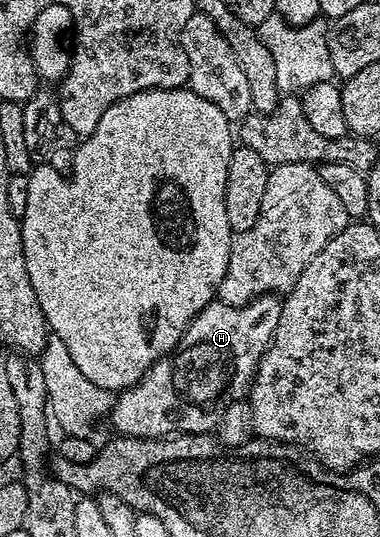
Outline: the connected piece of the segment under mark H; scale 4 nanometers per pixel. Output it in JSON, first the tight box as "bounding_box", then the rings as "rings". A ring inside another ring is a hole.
{"bounding_box":[108,294,282,438],"rings":[[[261,294],[247,306],[229,306],[221,300],[210,302],[188,324],[184,336],[169,356],[150,365],[148,373],[129,390],[117,395],[108,422],[115,426],[119,435],[128,438],[169,438],[179,434],[206,436],[222,420],[227,406],[241,402],[250,393],[250,384],[258,371],[258,361],[268,348],[280,320],[282,298],[279,295]]]}

